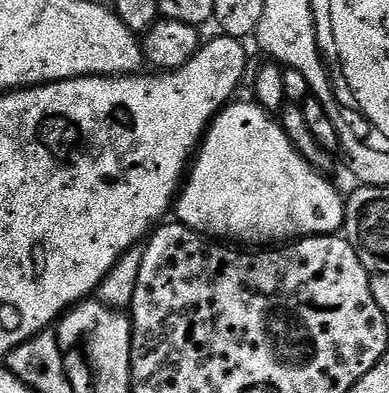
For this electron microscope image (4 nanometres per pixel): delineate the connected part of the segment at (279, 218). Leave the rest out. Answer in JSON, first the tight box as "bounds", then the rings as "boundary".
{"bounds":[174,101,344,248],"boundary":[[[239,101],[224,106],[208,126],[174,203],[174,217],[196,234],[247,248],[283,244],[304,236],[335,234],[343,224],[344,195],[339,195],[333,183],[326,182],[302,159],[301,152],[268,111],[254,101]]]}

